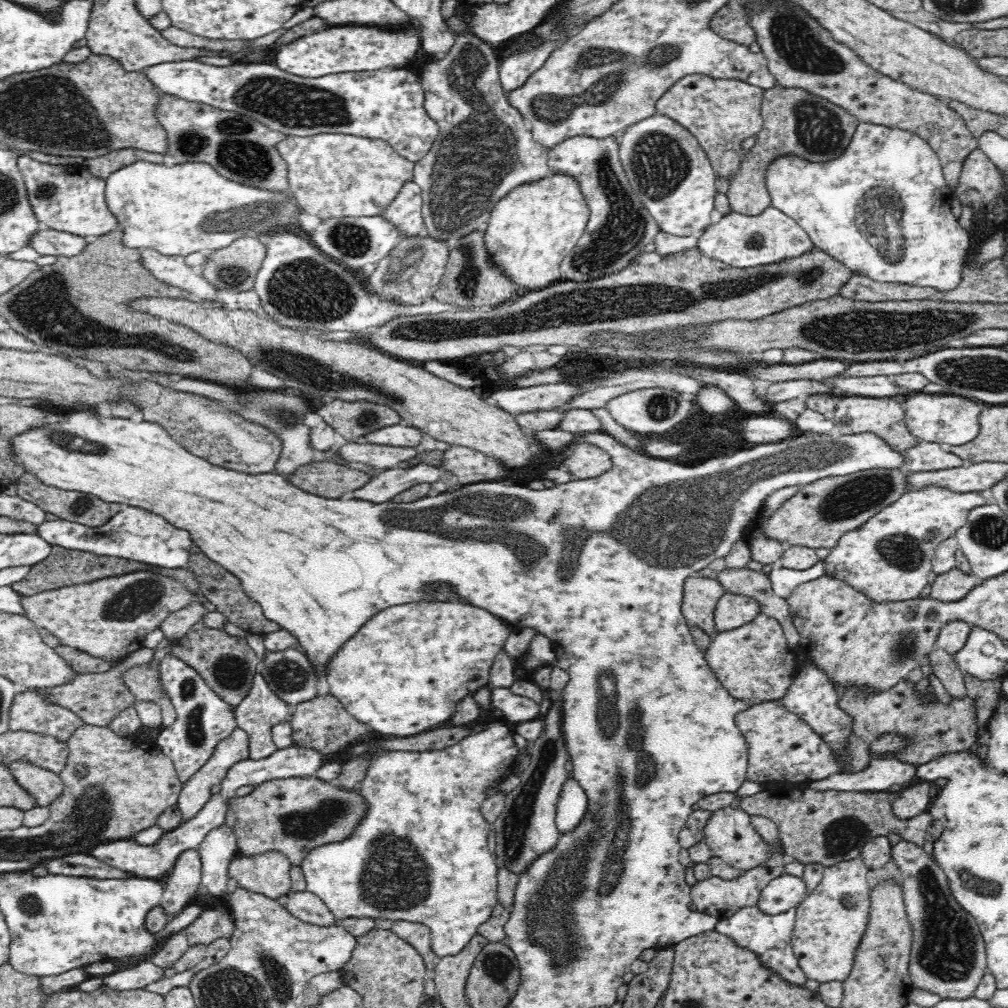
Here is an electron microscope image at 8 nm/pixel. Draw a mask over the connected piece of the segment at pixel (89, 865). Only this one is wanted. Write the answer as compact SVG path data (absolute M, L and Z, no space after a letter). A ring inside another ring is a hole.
M76 853L50 859L49 872L94 878L130 879L134 874L116 868L90 854Z

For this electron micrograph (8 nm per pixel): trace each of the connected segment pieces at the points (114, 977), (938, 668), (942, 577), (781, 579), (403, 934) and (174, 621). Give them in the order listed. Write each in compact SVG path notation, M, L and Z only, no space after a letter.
M147 961L127 970L117 970L113 974L102 976L104 983L114 991L139 990L151 983L162 981L165 970Z
M937 647L926 656L929 659L931 672L941 680L950 696L962 698L966 696L967 690L963 679L963 670L956 665L956 655L946 652Z
M954 567L948 572L937 575L931 584L930 597L944 602L959 601L982 581L976 575L966 574L964 571Z
M820 562L812 566L812 568L808 568L808 570L794 570L778 565L768 574L777 597L784 597L786 600L800 584L816 580L824 575L824 562Z
M397 920L394 921L391 930L420 953L425 966L432 973L440 958L432 952L430 927L417 922Z
M193 600L188 606L168 614L159 629L169 640L177 640L183 637L194 624L200 622L206 611L207 608L202 603Z

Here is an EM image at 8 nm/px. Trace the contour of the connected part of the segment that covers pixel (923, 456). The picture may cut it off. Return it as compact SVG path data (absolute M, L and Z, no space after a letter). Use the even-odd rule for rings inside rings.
M919 440L918 444L906 449L904 460L907 472L942 470L967 464L960 456L945 452L940 444Z

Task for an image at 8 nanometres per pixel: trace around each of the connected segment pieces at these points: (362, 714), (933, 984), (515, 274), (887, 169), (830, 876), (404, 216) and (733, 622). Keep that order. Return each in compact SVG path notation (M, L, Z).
M420 600L420 601L412 601L412 602L409 602L409 603L406 603L406 604L401 604L401 605L392 605L392 606L388 606L388 608L387 608L387 609L384 609L384 610L379 610L379 611L378 611L378 612L377 612L377 613L374 613L374 614L373 614L373 616L372 616L372 618L370 618L370 620L368 620L368 622L364 622L364 625L363 625L363 626L362 626L362 627L361 627L361 628L360 628L360 630L358 630L358 632L356 632L356 633L354 633L354 634L353 634L353 635L352 635L352 636L351 636L351 637L350 637L350 638L348 638L348 640L347 640L347 641L344 641L344 642L343 642L343 645L342 645L342 646L341 646L341 647L340 647L340 648L339 648L339 649L338 649L338 650L337 650L337 651L336 651L336 652L335 652L335 653L334 653L334 654L333 654L333 655L332 655L332 656L331 656L331 657L330 657L330 658L329 658L329 659L328 659L328 660L327 660L327 661L326 661L326 662L325 662L325 673L326 673L326 680L327 680L327 683L328 683L328 684L329 684L329 693L330 693L330 694L331 694L331 695L332 695L332 696L335 696L335 697L336 697L336 698L337 698L337 699L338 699L338 700L339 700L339 701L340 701L340 702L341 702L341 704L342 704L342 705L343 705L343 707L344 707L344 708L345 708L345 710L346 710L346 711L347 711L347 712L348 712L348 713L350 713L350 714L351 714L351 715L352 715L352 716L353 716L353 717L354 717L354 718L355 718L355 719L356 719L356 720L357 720L357 721L359 721L359 722L362 722L362 723L363 723L363 724L364 724L364 725L368 725L368 726L369 726L369 727L370 727L370 728L371 728L371 729L374 729L374 730L375 730L375 731L378 731L378 732L380 732L380 733L382 733L382 734L392 734L392 736L397 736L397 737L411 737L411 736L412 736L412 735L417 735L417 734L420 734L420 733L424 733L424 732L428 732L428 731L432 731L432 730L434 730L434 729L438 729L438 728L441 728L441 727L443 727L443 726L445 726L445 725L446 725L446 723L447 723L447 722L448 722L448 721L449 721L449 720L450 720L450 718L452 718L452 715L453 715L453 714L454 714L454 713L455 713L455 708L456 708L456 707L457 707L457 704L458 704L458 702L460 702L460 700L462 700L462 699L463 699L463 698L464 698L464 697L465 697L465 696L468 696L468 695L472 695L472 694L473 694L473 692L474 692L474 691L475 691L475 690L478 690L478 689L479 689L479 688L480 688L480 687L486 687L486 688L488 688L488 689L490 689L490 693L492 693L492 704L493 704L493 707L494 707L494 708L495 708L495 709L498 709L498 710L502 710L502 712L503 712L503 713L504 713L504 715L503 715L503 718L502 718L502 719L501 719L501 720L502 720L502 721L503 721L503 722L506 722L506 723L507 723L507 724L508 724L508 725L509 725L509 726L510 726L510 727L515 727L515 726L516 726L516 725L518 725L518 724L520 724L520 723L523 723L523 722L526 722L526 721L529 721L529 720L532 720L532 719L536 719L536 718L538 718L538 716L539 716L539 715L540 715L540 710L542 710L542 704L541 704L541 703L536 703L536 701L533 701L533 700L532 700L532 699L530 699L530 698L528 698L528 697L521 697L521 696L518 696L518 695L517 695L517 694L514 694L514 692L512 692L512 691L511 691L511 689L506 689L506 688L489 688L489 680L488 680L488 675L489 675L489 666L490 666L490 665L491 665L491 664L492 664L492 661L493 661L493 660L494 660L494 657L495 657L495 656L496 656L496 653L497 653L497 652L498 652L498 651L499 651L499 650L500 650L500 647L504 647L504 646L505 646L505 642L506 642L506 640L507 640L507 638L508 638L508 635L509 635L509 634L510 634L510 633L512 633L512 631L513 631L513 628L511 628L511 627L510 627L510 626L509 626L509 625L508 625L508 624L507 624L507 623L506 623L506 622L504 622L504 621L502 621L502 620L500 620L500 619L499 619L499 618L498 618L498 617L496 617L496 616L494 616L494 614L492 614L492 613L490 613L490 612L488 612L488 611L487 611L487 610L486 610L486 609L483 609L483 608L480 608L480 607L476 607L476 606L474 606L474 605L472 605L472 604L470 604L470 605L468 605L468 604L462 604L462 603L460 603L460 602L432 602L432 601L430 601L430 600Z
M902 839L891 848L891 856L903 872L904 882L901 889L908 920L913 930L910 950L910 983L916 989L928 990L942 999L958 999L974 997L974 992L987 972L987 956L985 940L979 931L976 919L961 908L954 900L945 872L940 865L928 855L922 845Z
M551 172L539 181L512 189L496 203L484 241L496 265L512 278L519 293L544 289L561 280L561 262L571 254L589 220L590 209L580 181L568 173Z
M859 121L848 148L836 158L822 162L812 162L792 153L776 155L766 167L765 187L772 206L793 218L809 234L814 246L832 255L837 261L844 263L857 275L865 276L875 282L932 287L938 291L953 289L962 280L963 260L967 258L971 248L969 232L964 230L964 227L959 223L959 219L952 213L952 205L950 204L953 199L953 190L946 182L946 177L944 177L943 168L936 152L928 142L910 131Z
M861 857L826 867L816 890L796 908L791 943L807 979L844 983L850 977L856 950L868 928L871 894L868 870L872 869Z
M414 181L406 182L398 198L382 212L402 229L402 236L418 235L423 222L422 199L420 186Z
M728 593L722 596L714 610L716 627L719 632L735 630L760 617L762 603L750 595Z

